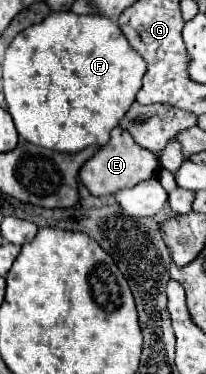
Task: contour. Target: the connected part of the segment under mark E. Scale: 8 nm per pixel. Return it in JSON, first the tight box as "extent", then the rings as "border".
{"extent":[80,128,160,196],"border":[[[114,128],[110,142],[104,148],[100,148],[90,160],[86,160],[86,164],[80,168],[80,180],[90,190],[92,196],[104,196],[104,194],[114,194],[116,190],[122,188],[130,188],[142,180],[148,180],[156,176],[158,170],[160,162],[156,154],[134,144],[134,138],[128,132]]]}

